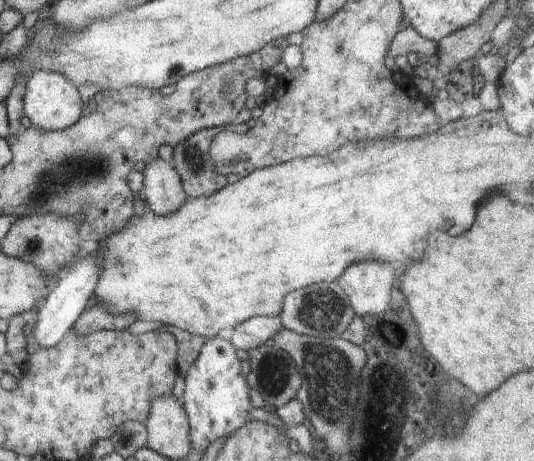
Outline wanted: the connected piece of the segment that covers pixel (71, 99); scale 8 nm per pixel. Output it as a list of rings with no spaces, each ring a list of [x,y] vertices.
[[[47,68],[36,71],[29,76],[25,87],[24,116],[28,117],[33,125],[45,130],[63,130],[80,119],[85,105],[72,79],[68,79],[60,71],[50,71]]]

